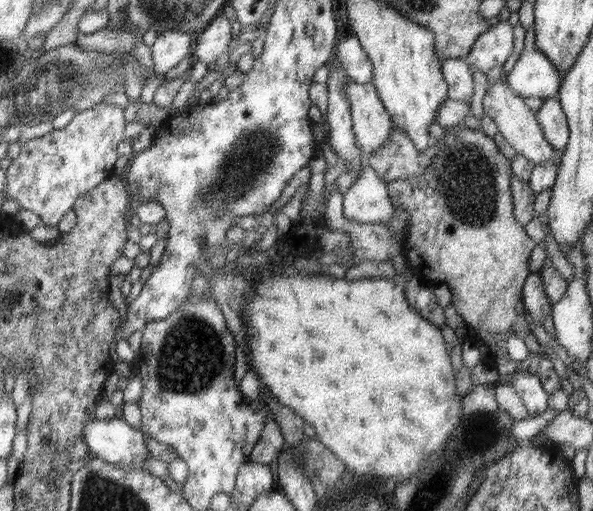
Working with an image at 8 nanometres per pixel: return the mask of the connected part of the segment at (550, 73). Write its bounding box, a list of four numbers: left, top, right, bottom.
[507,27,562,101]

